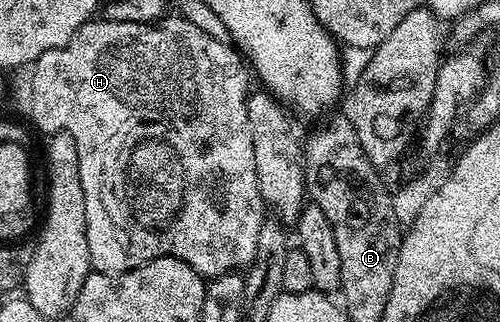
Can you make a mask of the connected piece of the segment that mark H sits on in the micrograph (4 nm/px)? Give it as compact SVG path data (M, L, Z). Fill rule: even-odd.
M162 17L155 23L107 23L104 21L90 21L84 23L76 33L67 41L67 45L51 49L37 58L36 63L32 64L31 71L33 76L29 79L29 115L33 118L32 126L45 131L46 136L56 135L59 131L65 131L75 141L75 149L79 153L79 181L83 185L83 201L85 202L85 224L87 225L87 249L89 250L89 265L93 271L103 271L106 273L120 273L130 271L136 267L142 267L145 263L150 263L152 259L158 259L164 255L170 255L176 259L187 261L191 269L195 269L206 280L214 279L217 275L228 275L230 273L240 272L248 268L255 257L255 245L259 241L259 229L264 225L267 218L267 208L265 200L261 198L259 181L255 173L255 149L251 145L251 129L247 125L247 101L251 94L249 79L251 80L251 71L247 66L246 60L236 47L223 41L217 41L214 37L208 36L202 30L180 17Z

